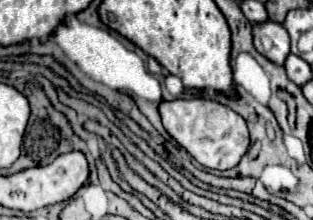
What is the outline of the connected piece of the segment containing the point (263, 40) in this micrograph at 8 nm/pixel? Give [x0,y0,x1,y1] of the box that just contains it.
[252,20,290,64]

